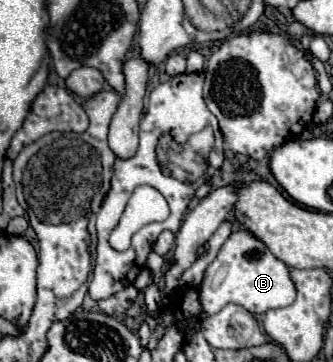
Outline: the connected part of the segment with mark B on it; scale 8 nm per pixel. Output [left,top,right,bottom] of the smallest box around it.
[200,230,296,314]

